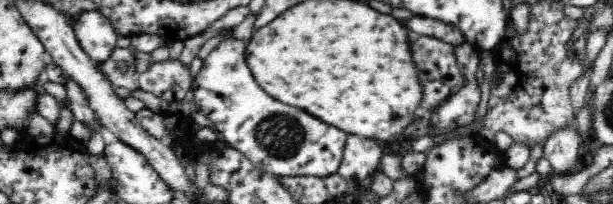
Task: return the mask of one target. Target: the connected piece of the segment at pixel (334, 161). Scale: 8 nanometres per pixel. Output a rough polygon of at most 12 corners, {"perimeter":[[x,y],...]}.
{"perimeter":[[231,36],[193,101],[222,140],[276,177],[322,179],[348,134],[270,99]]}

